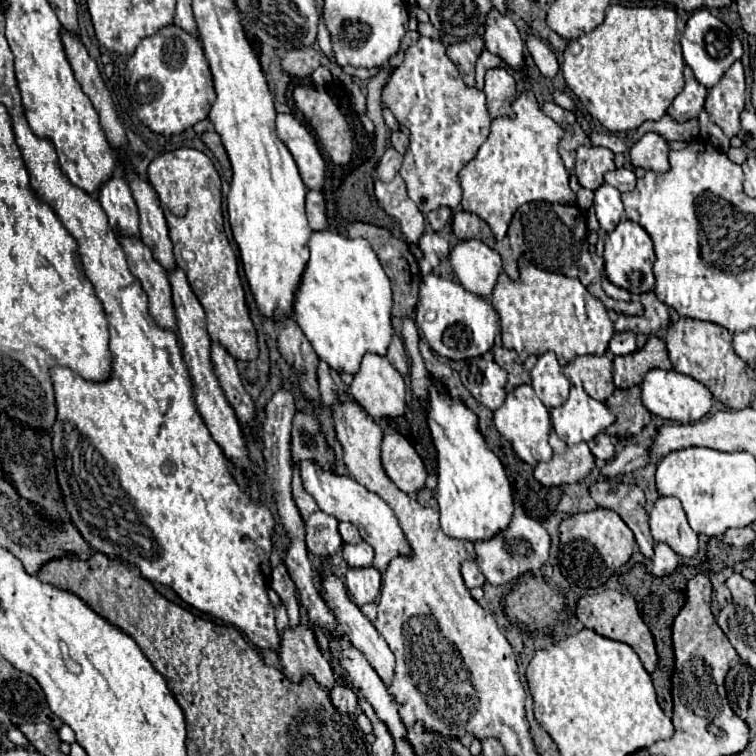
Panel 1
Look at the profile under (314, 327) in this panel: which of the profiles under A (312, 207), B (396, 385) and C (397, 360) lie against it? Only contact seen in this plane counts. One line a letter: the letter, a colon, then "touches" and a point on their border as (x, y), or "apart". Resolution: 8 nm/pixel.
A: touches (322, 230)
B: touches (364, 355)
C: touches (389, 344)

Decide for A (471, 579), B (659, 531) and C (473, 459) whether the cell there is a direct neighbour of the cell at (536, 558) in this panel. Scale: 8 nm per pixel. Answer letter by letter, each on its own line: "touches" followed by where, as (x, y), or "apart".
A: touches (481, 572)
B: apart
C: touches (499, 532)

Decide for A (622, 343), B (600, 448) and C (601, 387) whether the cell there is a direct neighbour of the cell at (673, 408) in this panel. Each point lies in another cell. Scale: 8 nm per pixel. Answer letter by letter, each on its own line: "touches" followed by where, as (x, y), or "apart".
A: apart
B: apart
C: apart

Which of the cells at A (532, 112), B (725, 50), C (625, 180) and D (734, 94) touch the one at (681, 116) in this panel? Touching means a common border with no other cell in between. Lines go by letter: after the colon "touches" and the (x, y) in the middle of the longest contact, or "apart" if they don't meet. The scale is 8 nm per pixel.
A: apart
B: touches (696, 77)
C: apart
D: touches (705, 98)

